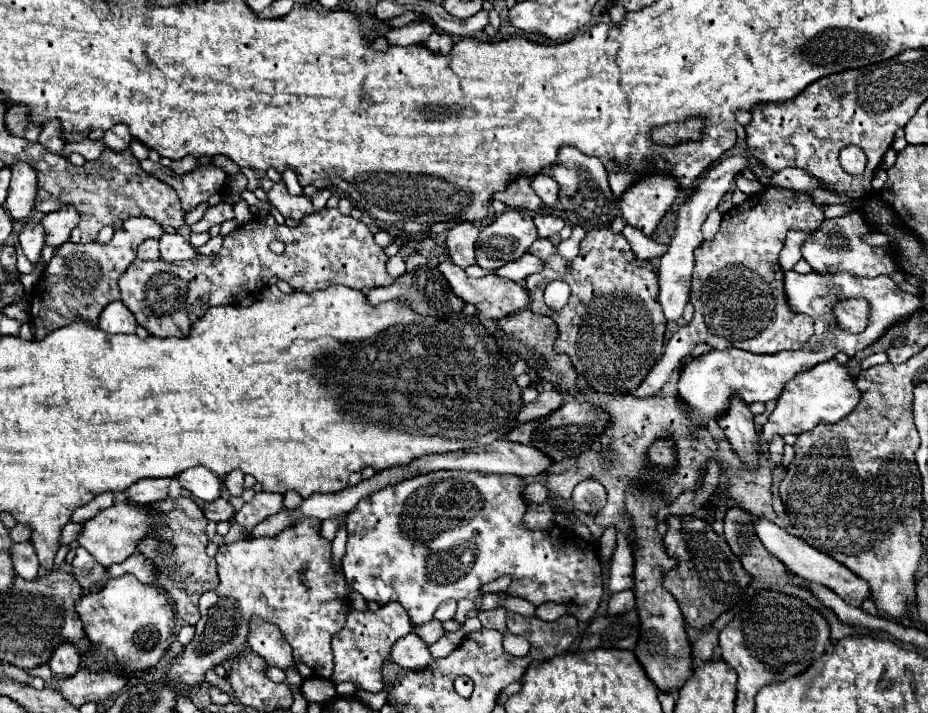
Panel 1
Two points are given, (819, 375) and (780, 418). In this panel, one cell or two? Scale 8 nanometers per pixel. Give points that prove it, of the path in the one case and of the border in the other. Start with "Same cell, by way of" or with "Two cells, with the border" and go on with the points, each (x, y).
Same cell, by way of (827, 376), (810, 393)

